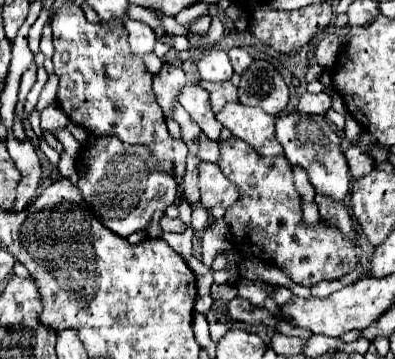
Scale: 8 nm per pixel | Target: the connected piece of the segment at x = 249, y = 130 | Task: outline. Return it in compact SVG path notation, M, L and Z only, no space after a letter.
M227 102L227 106L217 114L217 120L231 130L233 136L253 146L263 156L283 154L281 144L275 138L273 122L275 116L265 114L257 106L243 106L239 102Z

